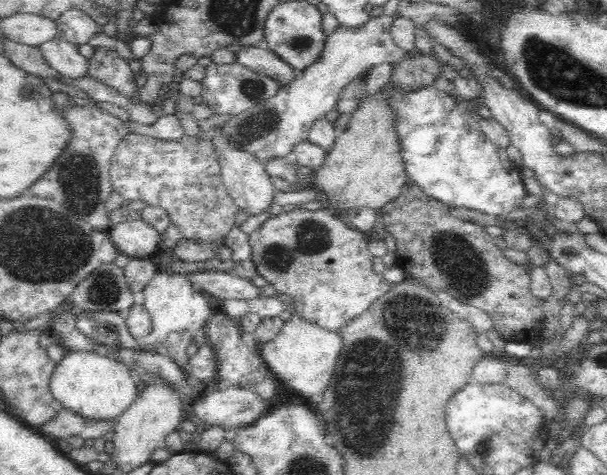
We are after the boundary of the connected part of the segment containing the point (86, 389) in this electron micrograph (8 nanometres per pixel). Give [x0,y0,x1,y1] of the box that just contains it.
[50,350,139,420]

